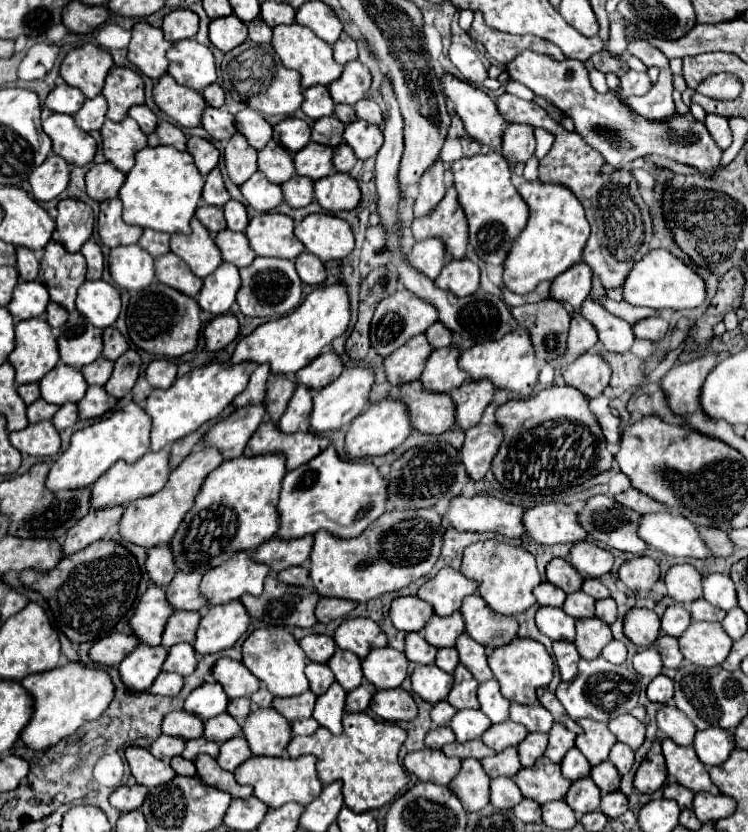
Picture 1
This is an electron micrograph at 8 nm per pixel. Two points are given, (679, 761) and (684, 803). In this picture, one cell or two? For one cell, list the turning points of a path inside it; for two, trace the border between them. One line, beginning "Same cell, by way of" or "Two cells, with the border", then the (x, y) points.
Two cells, with the border (669, 778), (674, 778), (674, 780), (677, 780), (681, 785), (683, 785), (683, 787), (691, 789), (691, 791), (694, 791), (696, 794)

